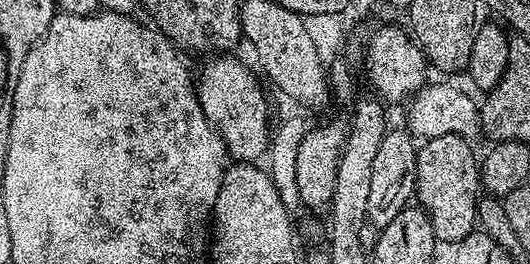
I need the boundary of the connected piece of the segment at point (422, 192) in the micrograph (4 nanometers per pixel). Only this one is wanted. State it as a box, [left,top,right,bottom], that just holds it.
[415,134,479,246]

